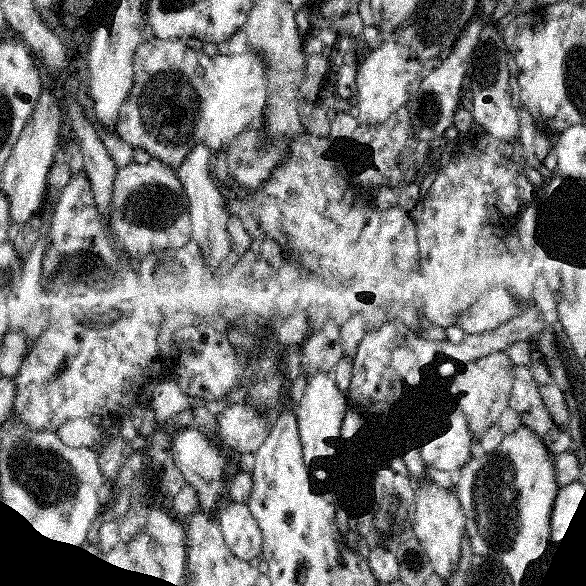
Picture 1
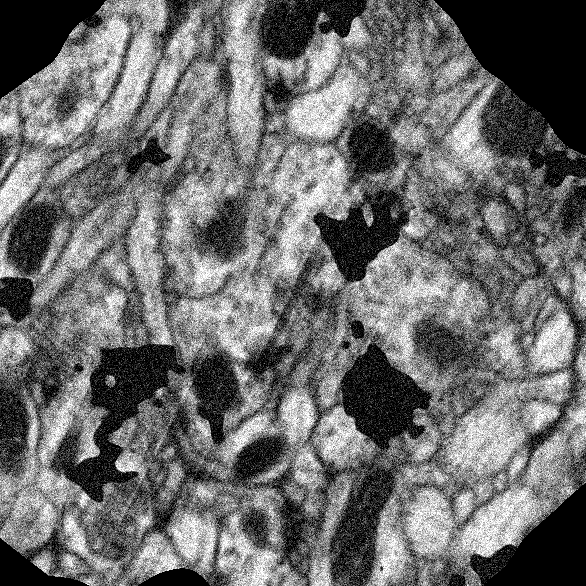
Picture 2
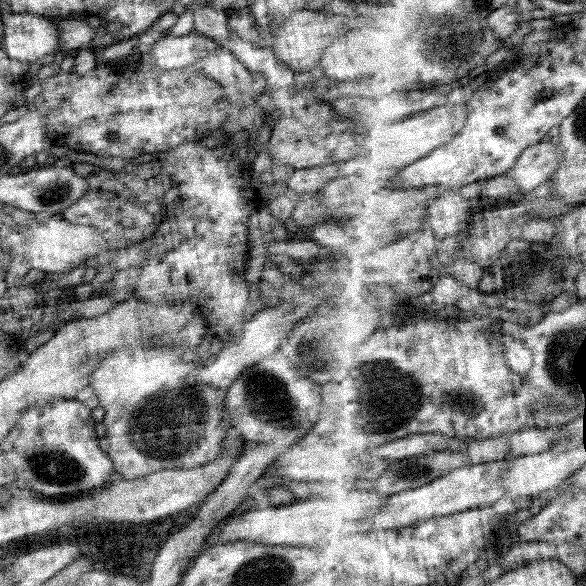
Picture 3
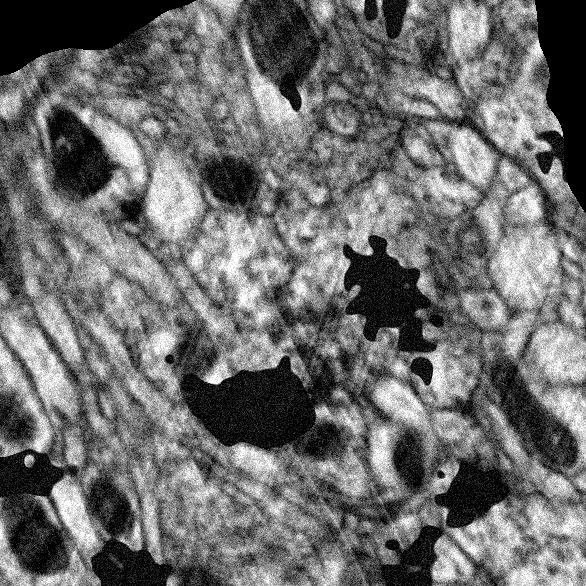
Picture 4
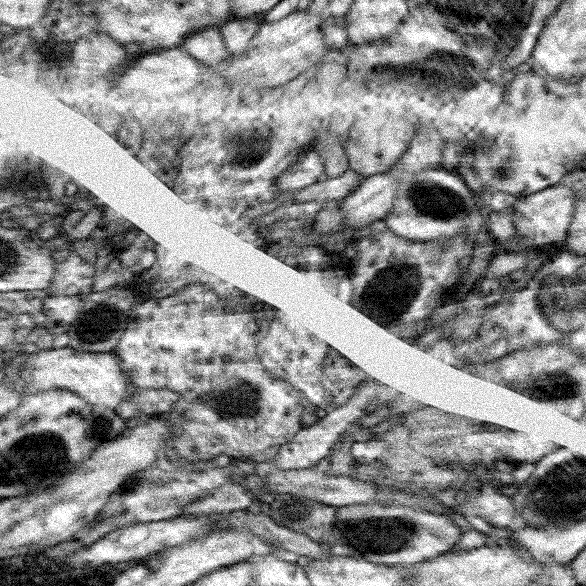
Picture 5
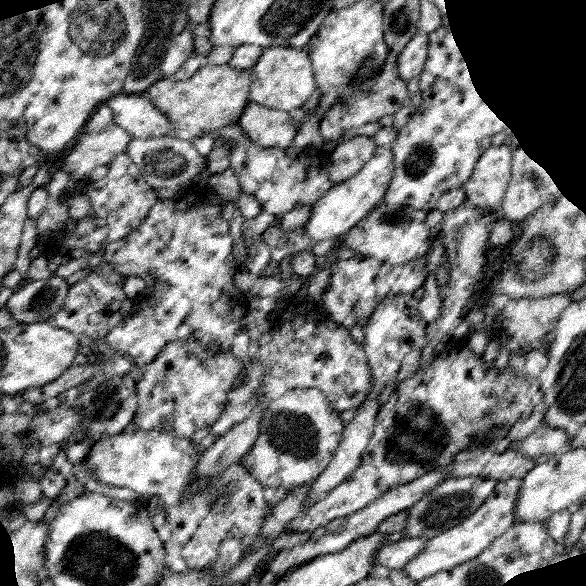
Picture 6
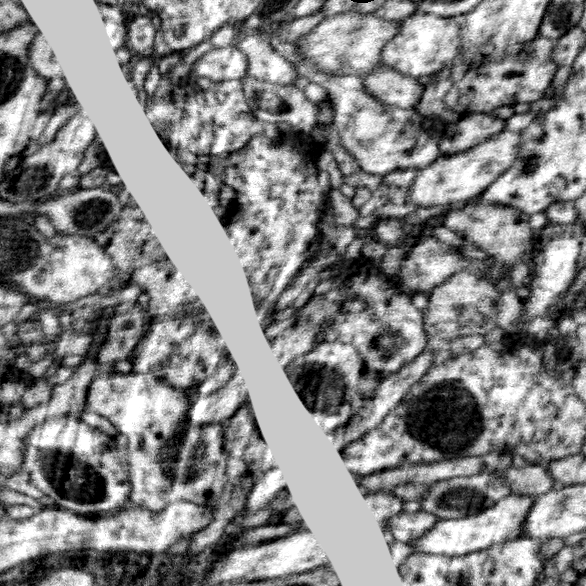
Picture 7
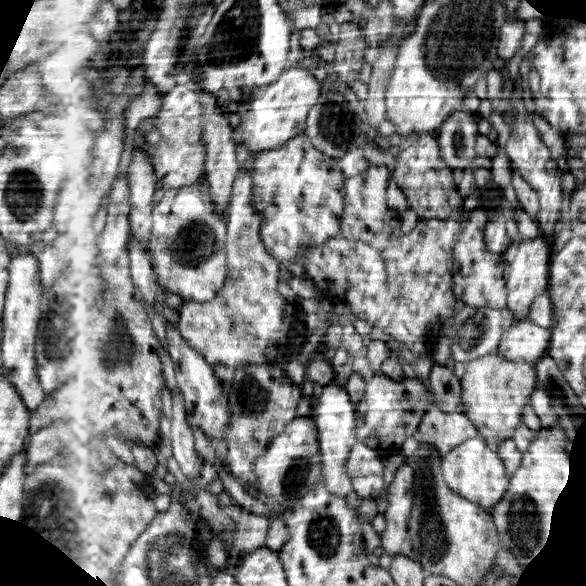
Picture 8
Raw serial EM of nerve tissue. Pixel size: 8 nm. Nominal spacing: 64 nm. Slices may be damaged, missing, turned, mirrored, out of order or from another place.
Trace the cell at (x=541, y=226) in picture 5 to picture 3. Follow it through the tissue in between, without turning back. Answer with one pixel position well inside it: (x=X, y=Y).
(x=539, y=164)

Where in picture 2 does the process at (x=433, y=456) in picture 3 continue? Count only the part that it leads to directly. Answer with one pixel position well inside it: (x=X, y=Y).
(x=34, y=238)

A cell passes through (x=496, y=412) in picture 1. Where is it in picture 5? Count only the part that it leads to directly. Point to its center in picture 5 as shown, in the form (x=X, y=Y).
(x=280, y=53)

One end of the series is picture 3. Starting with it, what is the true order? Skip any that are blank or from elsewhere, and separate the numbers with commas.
3, 1, 7, 6, 8, 4, 2, 5

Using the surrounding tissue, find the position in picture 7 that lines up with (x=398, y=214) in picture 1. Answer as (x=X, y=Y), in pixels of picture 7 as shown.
(x=236, y=174)

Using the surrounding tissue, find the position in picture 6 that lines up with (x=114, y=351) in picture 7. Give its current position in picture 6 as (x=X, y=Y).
(x=119, y=414)

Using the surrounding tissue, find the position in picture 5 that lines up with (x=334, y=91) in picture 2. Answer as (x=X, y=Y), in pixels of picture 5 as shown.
(x=67, y=379)

